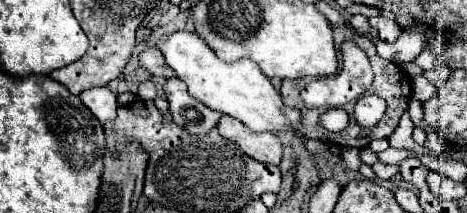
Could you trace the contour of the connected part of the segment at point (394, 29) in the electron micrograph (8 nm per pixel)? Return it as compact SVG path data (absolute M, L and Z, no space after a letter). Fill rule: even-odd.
M375 16L375 18L369 18L369 24L377 30L377 36L379 36L379 40L383 40L383 42L393 44L393 42L401 36L401 26L399 26L395 20L391 20L391 18Z

